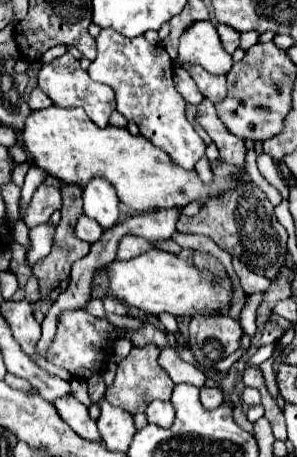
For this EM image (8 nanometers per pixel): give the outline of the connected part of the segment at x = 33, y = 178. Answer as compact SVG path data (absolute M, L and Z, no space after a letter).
M32 165L32 167L28 169L28 173L26 173L26 183L24 183L24 187L22 187L22 213L24 213L24 209L28 207L34 191L36 191L36 187L38 187L46 177L48 177L48 173L46 173L46 171L40 171L40 167L36 167L36 165Z

